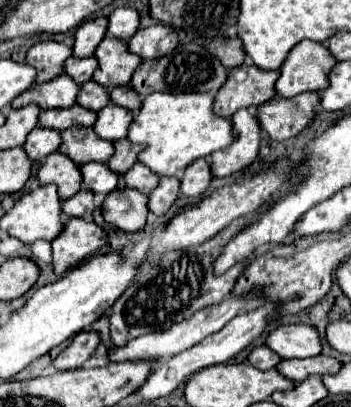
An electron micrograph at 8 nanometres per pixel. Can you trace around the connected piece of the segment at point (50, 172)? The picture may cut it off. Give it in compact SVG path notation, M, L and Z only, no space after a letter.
M54 152L44 160L38 170L38 180L40 184L56 184L60 200L68 200L82 188L80 166L60 152Z

